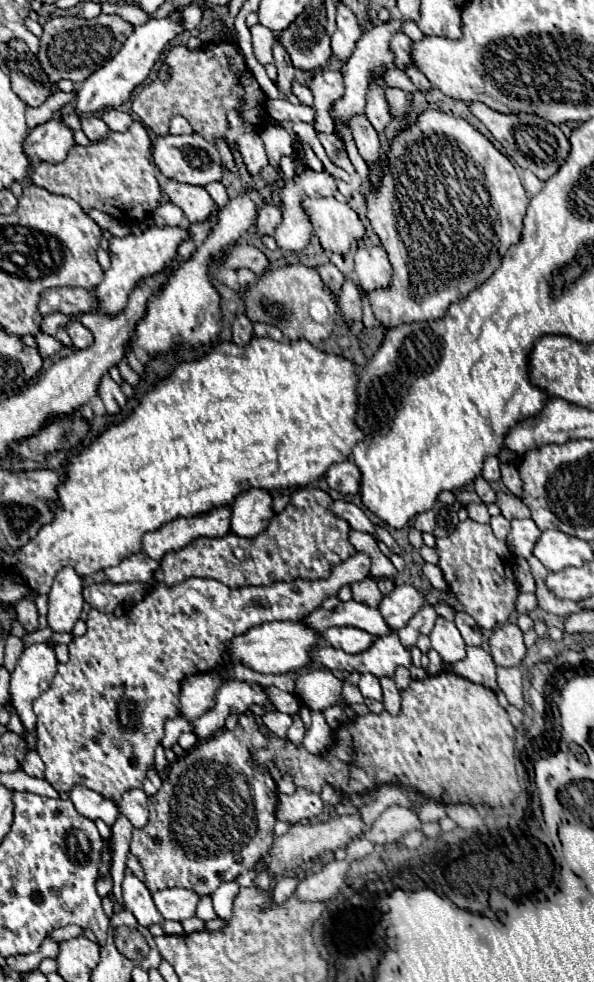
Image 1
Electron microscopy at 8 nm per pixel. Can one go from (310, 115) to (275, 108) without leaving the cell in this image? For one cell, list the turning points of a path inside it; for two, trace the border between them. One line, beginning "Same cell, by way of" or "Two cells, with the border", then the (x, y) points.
Same cell, by way of (292, 110)

